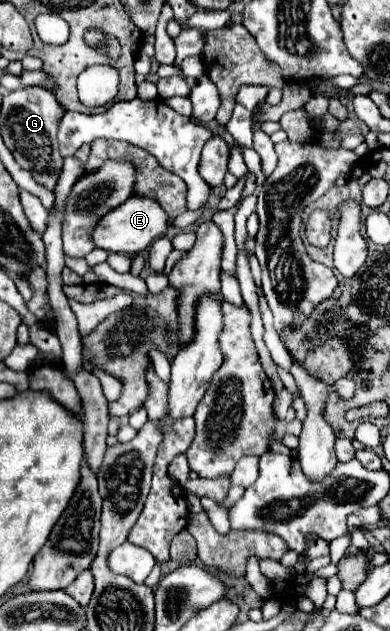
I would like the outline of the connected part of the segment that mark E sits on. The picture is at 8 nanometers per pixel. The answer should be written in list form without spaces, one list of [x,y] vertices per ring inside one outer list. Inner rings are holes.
[[[131,196],[129,200],[125,200],[125,204],[113,208],[113,212],[107,212],[97,226],[91,232],[91,240],[95,244],[95,248],[107,250],[107,252],[117,252],[117,254],[139,254],[145,248],[149,248],[149,244],[163,236],[167,232],[167,214],[163,212],[163,208],[157,204],[157,200],[151,198],[139,198],[139,196]]]

